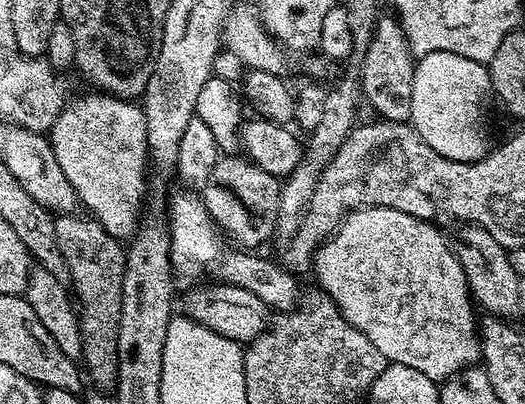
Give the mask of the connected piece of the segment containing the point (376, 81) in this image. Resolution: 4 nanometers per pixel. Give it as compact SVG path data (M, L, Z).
M380 16L376 30L366 52L363 70L363 101L369 102L385 122L408 122L410 119L410 96L414 89L414 55L408 46L399 21L395 17Z

